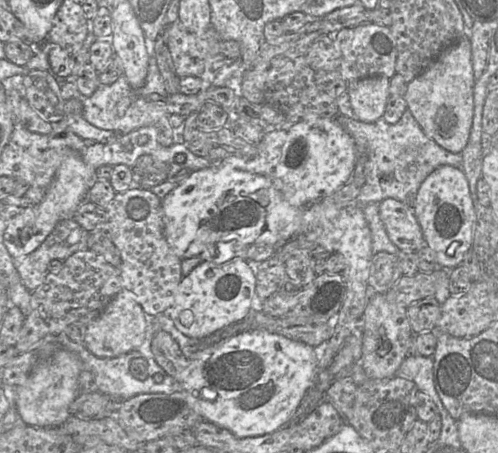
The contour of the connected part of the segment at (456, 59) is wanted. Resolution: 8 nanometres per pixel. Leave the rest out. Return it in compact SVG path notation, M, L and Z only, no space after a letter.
M464 36L446 47L427 68L409 82L403 97L407 102L407 109L428 137L452 153L461 153L472 127L473 92L471 43Z

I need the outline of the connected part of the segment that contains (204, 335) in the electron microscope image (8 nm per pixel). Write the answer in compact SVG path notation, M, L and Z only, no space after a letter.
M247 260L225 264L204 261L182 278L173 305L163 314L173 320L175 327L183 335L191 339L207 339L245 320L252 313L255 286L256 276Z

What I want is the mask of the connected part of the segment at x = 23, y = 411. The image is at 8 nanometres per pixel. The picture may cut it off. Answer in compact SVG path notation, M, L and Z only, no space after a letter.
M64 348L40 361L26 381L17 386L16 407L19 422L36 427L59 427L70 416L69 407L78 394L78 377L83 370L79 357Z

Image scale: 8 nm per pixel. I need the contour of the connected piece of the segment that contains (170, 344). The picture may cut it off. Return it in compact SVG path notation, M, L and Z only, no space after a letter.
M160 329L152 338L151 350L157 363L177 382L178 374L188 366L188 357L178 343L169 333Z

